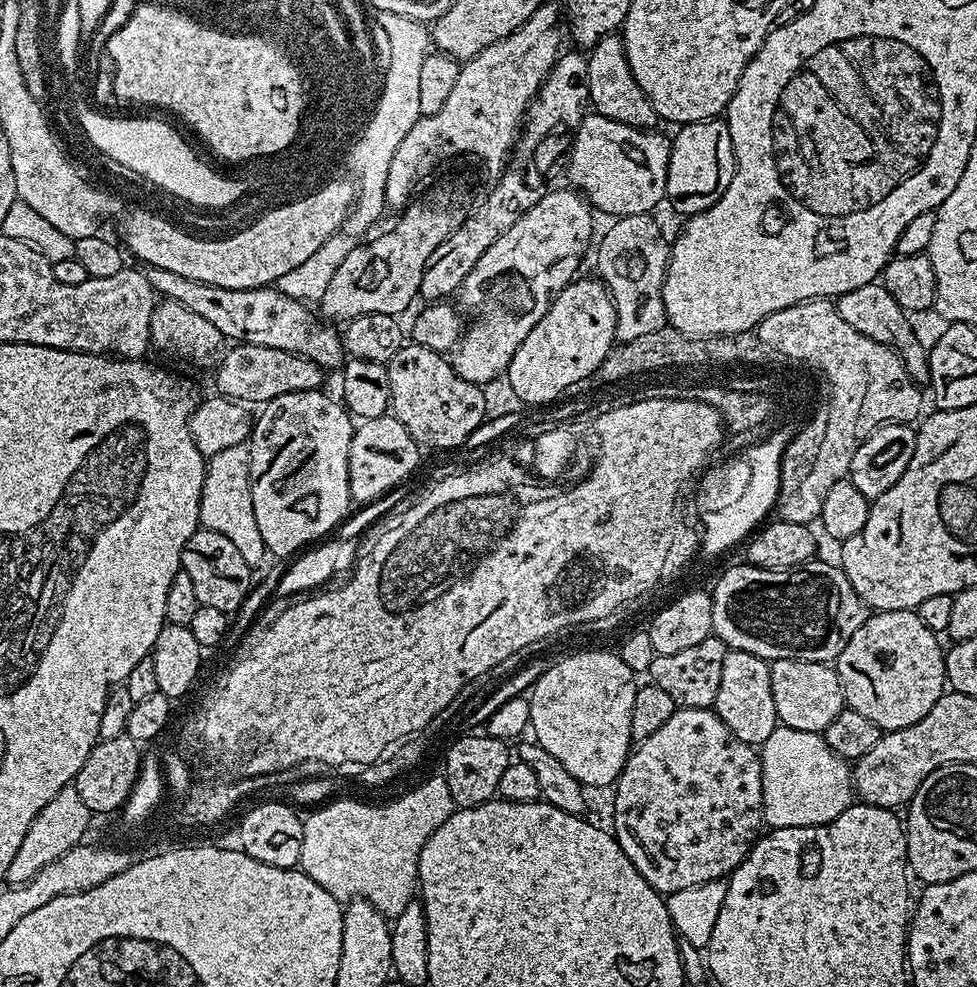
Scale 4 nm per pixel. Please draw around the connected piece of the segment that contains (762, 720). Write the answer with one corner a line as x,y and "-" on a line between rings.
730,650
722,662
722,682
718,685
718,698
714,711
742,742
759,746
774,734
778,727
774,710
774,694
770,690
770,663
749,652

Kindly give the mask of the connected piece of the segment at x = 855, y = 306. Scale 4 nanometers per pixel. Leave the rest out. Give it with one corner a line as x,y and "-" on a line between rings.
873,282
866,286
858,286
858,290
850,290
846,294
842,294
835,301
836,312
842,314
842,318
846,318
846,322
850,322
850,326
854,326
854,330
858,330
862,334
866,334
866,338
874,338
874,342
885,344
887,348
892,348
898,353
901,360
906,366
906,372
910,374
910,378
921,386
928,384
928,348
920,345
920,340
916,337
916,332
912,329
909,313
902,310
902,306
898,306
898,302
894,302
894,298
890,298
890,290
884,288
883,283

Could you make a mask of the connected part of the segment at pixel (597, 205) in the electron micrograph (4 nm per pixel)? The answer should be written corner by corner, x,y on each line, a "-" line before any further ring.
585,115
581,124
575,125
572,147
567,153
568,176
571,187
579,190
584,199
597,213
605,212
608,218
619,218
630,214
652,214
666,200
666,174
670,166
671,139
660,130
645,130
626,126
626,122
614,122
614,118

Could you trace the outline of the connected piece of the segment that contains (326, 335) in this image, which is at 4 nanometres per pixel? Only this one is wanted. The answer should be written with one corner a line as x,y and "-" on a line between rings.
148,268
147,273
152,291
157,297
177,300
182,306
194,310
194,314
206,318
206,322
214,322
214,326
218,326
220,333
229,341
286,350
296,356
305,356
325,370
339,369
346,359
341,333
332,329
335,327
322,322
321,317
314,312
312,316
308,309
311,307
304,300
289,295
279,287
226,290
182,278
182,274
174,274
171,270

